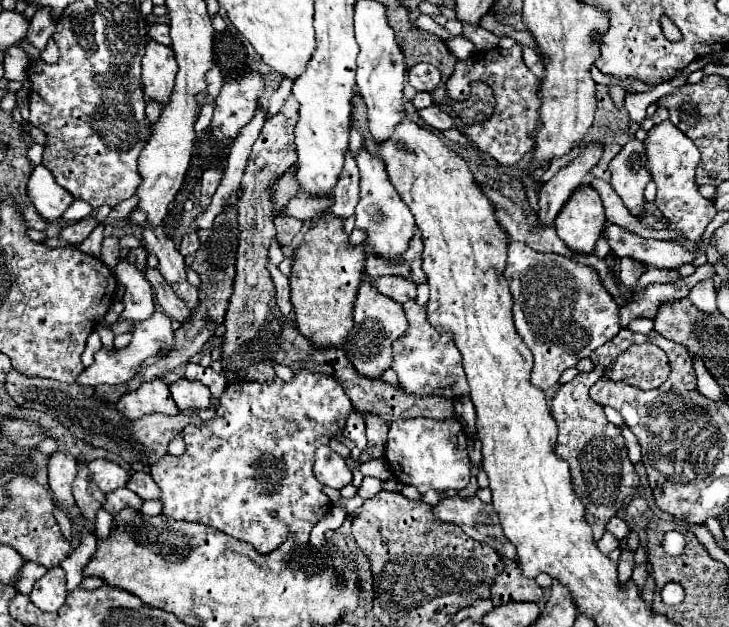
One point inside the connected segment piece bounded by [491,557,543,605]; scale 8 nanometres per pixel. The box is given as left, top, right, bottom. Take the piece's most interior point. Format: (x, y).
(511, 585)

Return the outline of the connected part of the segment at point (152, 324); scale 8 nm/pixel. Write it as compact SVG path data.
M155 311L153 317L149 317L147 321L137 321L135 323L135 331L131 333L133 341L121 349L121 351L107 351L101 349L99 353L95 353L95 361L91 367L87 367L79 377L77 383L83 387L97 387L97 385L121 385L127 383L129 379L133 379L139 373L139 365L161 353L161 349L171 349L175 345L173 341L173 329L171 329L171 319L163 313L163 311Z

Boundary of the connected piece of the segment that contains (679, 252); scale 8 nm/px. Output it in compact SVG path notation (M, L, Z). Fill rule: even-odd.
M607 225L605 237L617 257L631 257L661 269L677 269L685 263L693 263L699 253L697 249L685 249L679 241L657 241L629 235L625 229L617 229L617 225Z

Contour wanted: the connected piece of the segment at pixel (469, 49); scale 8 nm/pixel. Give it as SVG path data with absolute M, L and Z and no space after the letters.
M461 35L459 37L453 37L453 39L447 39L445 43L447 43L449 51L455 53L457 59L469 59L475 53L475 47L469 45L469 41L465 37L461 37Z

